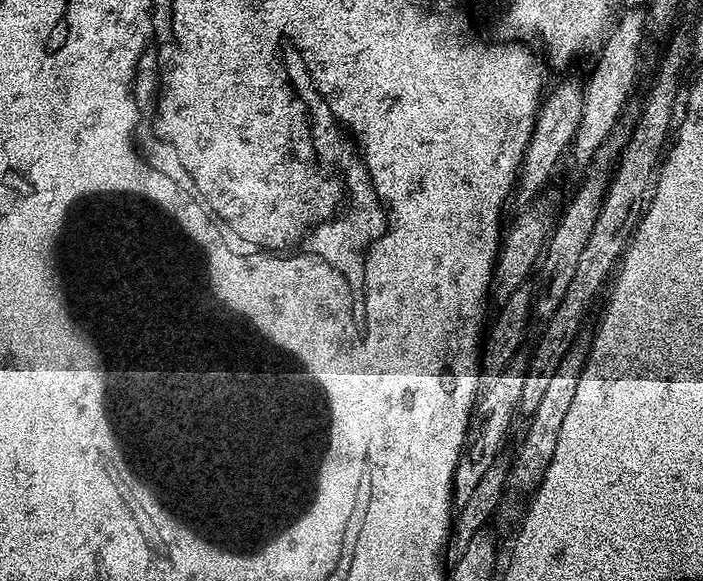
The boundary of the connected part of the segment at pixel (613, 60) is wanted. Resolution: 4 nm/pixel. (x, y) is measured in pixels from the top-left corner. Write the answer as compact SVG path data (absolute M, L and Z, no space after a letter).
M643 7L632 8L620 16L620 21L611 25L604 49L596 60L592 73L586 76L584 84L584 102L581 122L573 136L570 147L570 158L580 166L586 166L594 158L594 154L612 135L612 127L624 110L632 91L636 88L636 75L640 72L640 47L646 41L646 12Z

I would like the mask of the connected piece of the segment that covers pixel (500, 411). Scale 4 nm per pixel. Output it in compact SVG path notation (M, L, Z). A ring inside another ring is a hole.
M517 358L504 369L491 377L492 385L487 385L486 390L481 391L475 408L472 410L472 420L468 423L468 433L464 439L464 451L460 453L460 461L454 470L452 479L452 495L457 505L464 504L474 486L478 486L486 473L490 470L494 460L505 451L504 443L508 440L508 431L512 428L512 420L517 419L516 407L518 398L522 398L522 384L526 364L523 359Z

